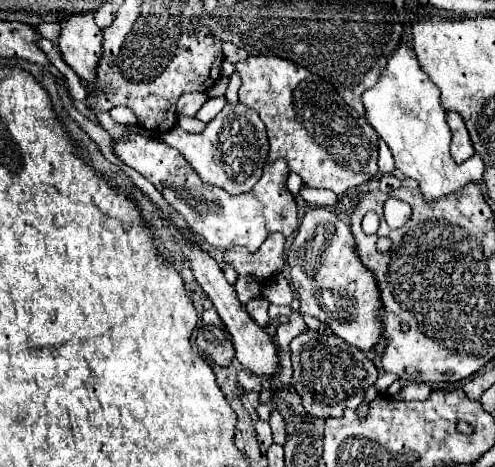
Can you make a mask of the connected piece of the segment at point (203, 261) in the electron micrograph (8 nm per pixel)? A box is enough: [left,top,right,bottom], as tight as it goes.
[184,245,280,377]

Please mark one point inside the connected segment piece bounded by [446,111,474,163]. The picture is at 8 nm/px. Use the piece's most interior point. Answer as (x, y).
(461, 146)

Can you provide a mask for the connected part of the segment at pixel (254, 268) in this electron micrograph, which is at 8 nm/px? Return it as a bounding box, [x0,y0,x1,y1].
[224,235,284,283]

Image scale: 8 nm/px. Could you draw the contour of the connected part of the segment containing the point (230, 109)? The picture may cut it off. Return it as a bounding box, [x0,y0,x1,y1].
[162,103,268,195]

